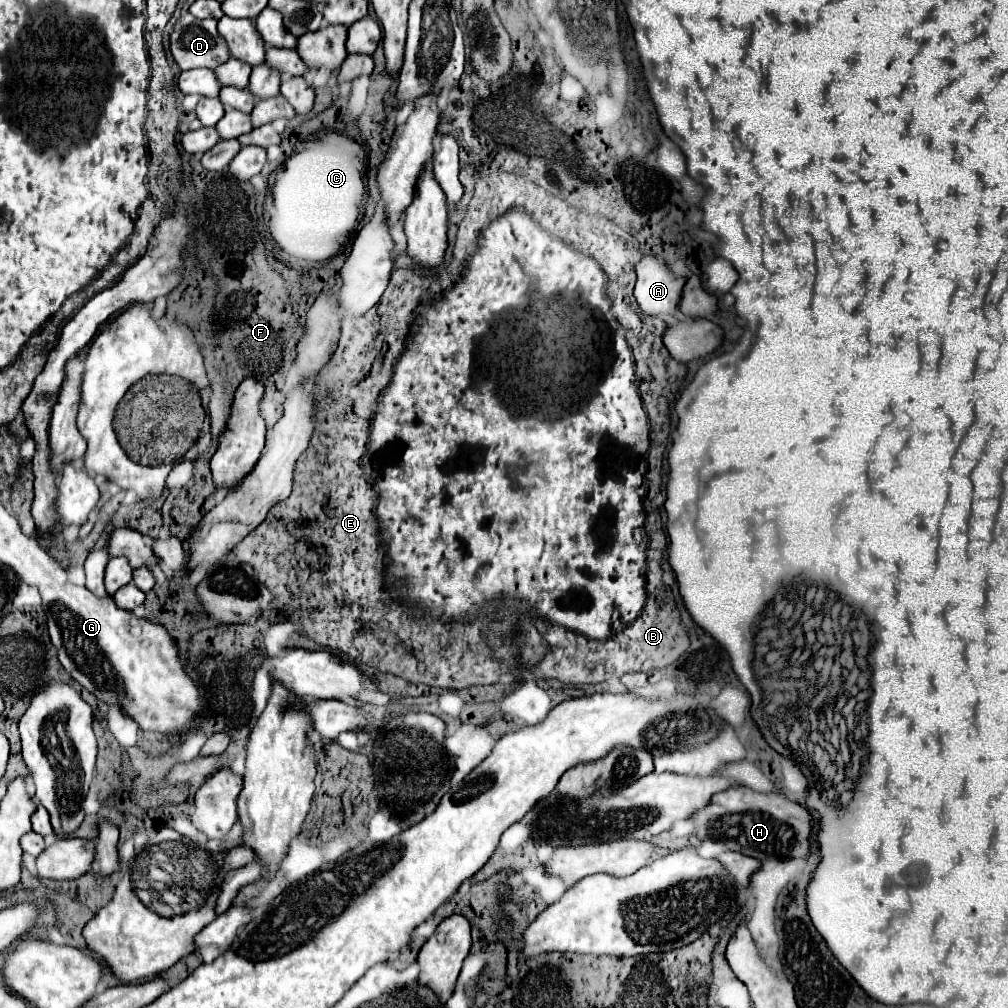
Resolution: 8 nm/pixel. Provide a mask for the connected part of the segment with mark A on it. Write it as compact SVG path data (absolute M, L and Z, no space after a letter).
M652 255L642 257L642 261L636 265L636 275L638 281L634 297L640 309L652 317L674 317L686 281L682 277L672 275L668 267Z

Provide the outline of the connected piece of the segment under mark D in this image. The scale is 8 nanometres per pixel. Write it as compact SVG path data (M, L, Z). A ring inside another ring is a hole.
M196 19L192 25L188 25L186 29L180 27L178 23L174 25L174 31L170 35L170 53L174 57L174 61L178 63L178 67L182 71L188 69L196 69L196 67L208 67L208 69L216 69L218 65L222 65L230 55L226 49L224 39L218 35L216 31L216 19Z

